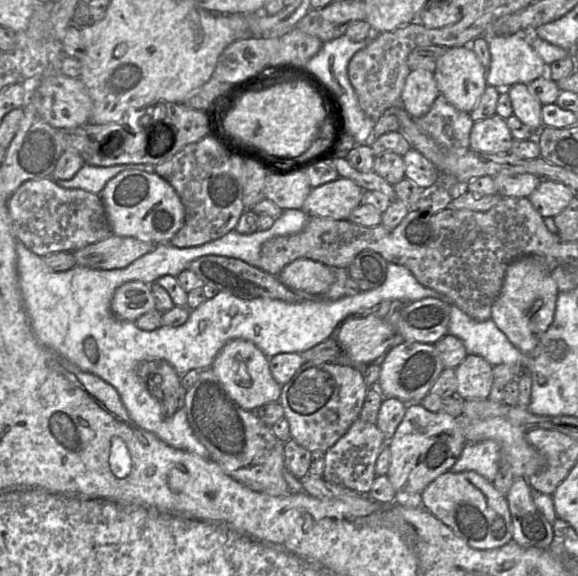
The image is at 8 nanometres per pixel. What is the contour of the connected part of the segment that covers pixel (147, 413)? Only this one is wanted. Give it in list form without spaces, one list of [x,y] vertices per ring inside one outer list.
[[[285,209],[283,210],[281,216],[275,220],[273,226],[267,230],[257,230],[256,232],[252,234],[240,234],[238,233],[235,229],[230,231],[229,233],[225,234],[224,236],[213,240],[211,242],[208,242],[206,244],[203,244],[201,246],[192,246],[192,247],[186,247],[186,248],[177,248],[171,243],[163,243],[159,244],[158,246],[155,246],[155,248],[150,251],[149,253],[141,256],[140,258],[136,259],[132,263],[130,263],[128,266],[124,268],[118,268],[118,269],[112,269],[112,270],[102,270],[102,269],[91,269],[91,268],[86,268],[86,267],[81,267],[81,266],[75,266],[71,269],[68,269],[66,271],[54,271],[50,269],[44,262],[43,257],[35,254],[31,250],[29,250],[26,245],[20,241],[16,240],[16,252],[17,252],[17,269],[18,269],[18,276],[19,276],[19,283],[20,283],[20,288],[22,292],[22,298],[23,298],[23,303],[24,307],[26,310],[26,313],[28,315],[32,330],[39,340],[41,344],[46,346],[47,348],[53,350],[54,352],[58,353],[59,355],[63,356],[67,360],[69,360],[71,363],[73,363],[75,366],[77,366],[79,369],[81,369],[84,372],[88,372],[91,374],[94,374],[110,385],[112,385],[117,392],[119,393],[119,396],[121,398],[122,403],[124,404],[130,418],[132,421],[139,426],[140,428],[154,434],[157,436],[160,440],[162,440],[164,443],[167,445],[179,449],[179,450],[184,450],[193,454],[196,454],[200,457],[208,457],[208,452],[206,448],[201,444],[201,442],[198,440],[196,435],[194,434],[194,431],[192,427],[190,426],[190,423],[187,418],[187,414],[185,411],[184,406],[180,407],[173,416],[169,418],[164,418],[161,412],[161,404],[160,401],[157,400],[155,397],[153,397],[145,388],[145,386],[142,384],[141,380],[136,374],[136,366],[143,361],[151,361],[151,360],[164,360],[168,362],[172,367],[175,369],[176,373],[182,378],[188,371],[196,369],[196,370],[203,370],[210,368],[216,355],[218,352],[222,349],[222,347],[228,343],[231,340],[234,339],[244,339],[244,340],[249,340],[253,342],[265,355],[267,355],[269,358],[275,356],[278,353],[299,353],[301,354],[302,352],[316,346],[317,344],[329,339],[332,337],[338,326],[347,318],[356,315],[358,312],[371,308],[379,303],[381,303],[383,300],[401,300],[404,301],[403,295],[401,296],[401,293],[398,293],[400,289],[402,289],[402,284],[407,291],[409,286],[408,282],[403,279],[398,277],[398,274],[403,275],[402,273],[399,272],[399,268],[404,268],[407,271],[410,271],[406,266],[404,265],[399,265],[395,263],[390,263],[388,262],[387,264],[387,273],[386,273],[386,279],[383,282],[382,285],[379,287],[369,290],[369,291],[361,291],[356,295],[346,295],[338,300],[335,301],[310,301],[310,300],[305,300],[302,302],[297,302],[297,303],[288,303],[279,299],[270,299],[270,298],[255,298],[255,299],[241,299],[238,297],[235,297],[227,292],[220,291],[218,295],[216,295],[214,298],[206,300],[204,303],[199,305],[196,309],[190,310],[189,318],[188,320],[181,326],[178,327],[171,327],[171,326],[161,326],[160,328],[153,330],[153,331],[144,331],[139,329],[135,323],[132,322],[127,322],[127,321],[122,321],[117,319],[112,311],[111,311],[111,301],[114,295],[115,290],[121,286],[122,284],[130,281],[140,281],[143,282],[147,285],[151,285],[152,283],[156,282],[157,279],[159,279],[162,276],[165,275],[170,275],[177,277],[182,271],[188,268],[189,264],[202,257],[202,256],[207,256],[207,255],[216,255],[216,256],[225,256],[225,257],[230,257],[230,258],[236,258],[243,260],[244,262],[256,267],[256,264],[258,268],[260,268],[260,251],[262,245],[269,239],[275,237],[275,236],[283,236],[283,235],[290,235],[294,233],[300,232],[305,225],[308,222],[309,215],[303,210],[303,209]]]

